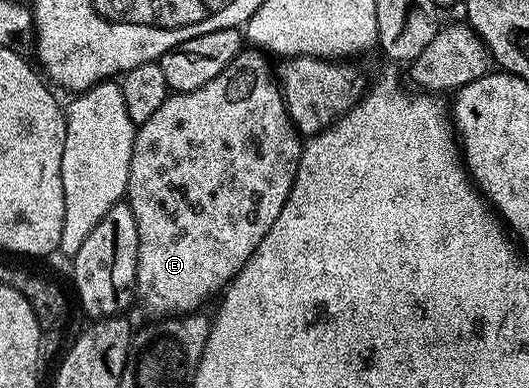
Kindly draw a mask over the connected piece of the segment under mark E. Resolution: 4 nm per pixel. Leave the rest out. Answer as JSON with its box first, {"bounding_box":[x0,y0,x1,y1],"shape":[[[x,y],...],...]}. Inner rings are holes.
{"bounding_box":[125,48,303,316],"shape":[[[243,48],[238,51],[230,63],[208,84],[195,90],[184,90],[171,93],[146,122],[137,127],[134,136],[134,147],[130,156],[130,175],[126,185],[125,197],[128,199],[138,233],[138,267],[134,277],[136,298],[142,301],[142,306],[150,314],[166,314],[165,316],[180,316],[198,312],[202,305],[219,292],[225,291],[230,285],[230,279],[242,271],[242,266],[256,252],[260,240],[276,224],[276,216],[280,216],[280,208],[284,208],[284,200],[288,200],[294,177],[298,171],[298,162],[302,158],[303,139],[300,137],[298,127],[290,118],[287,109],[286,96],[283,87],[274,79],[274,70],[270,62],[258,50]]]}

